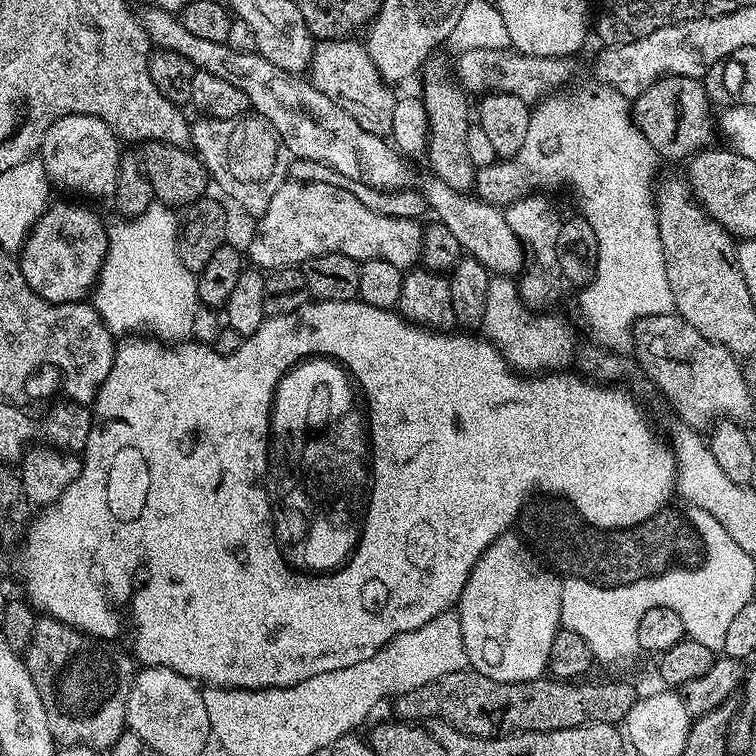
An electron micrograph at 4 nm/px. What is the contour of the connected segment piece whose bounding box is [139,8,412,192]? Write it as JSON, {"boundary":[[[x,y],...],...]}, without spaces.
{"boundary":[[[144,8],[139,18],[156,48],[174,50],[174,54],[190,58],[197,70],[215,74],[225,82],[238,86],[238,90],[246,94],[251,111],[274,126],[295,159],[312,160],[323,167],[325,164],[338,175],[357,180],[380,192],[399,192],[411,185],[408,184],[412,180],[412,168],[407,164],[409,161],[385,137],[362,130],[362,126],[358,126],[358,122],[354,122],[342,106],[330,102],[330,98],[326,98],[326,94],[319,92],[307,79],[279,68],[255,50],[243,52],[234,50],[226,42],[209,42],[207,38],[195,37],[182,26],[177,13],[161,8]]]}

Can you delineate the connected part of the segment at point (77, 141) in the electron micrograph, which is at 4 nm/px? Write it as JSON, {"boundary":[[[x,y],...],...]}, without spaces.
{"boundary":[[[63,115],[43,135],[38,158],[47,172],[49,183],[94,198],[113,197],[120,173],[122,144],[110,126],[94,115]]]}

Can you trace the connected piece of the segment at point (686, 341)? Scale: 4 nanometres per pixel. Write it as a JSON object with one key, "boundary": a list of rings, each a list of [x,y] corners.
{"boundary":[[[675,311],[657,316],[647,316],[638,321],[632,328],[634,353],[640,368],[656,383],[656,388],[672,403],[672,408],[681,416],[687,427],[697,430],[711,429],[717,423],[716,412],[721,412],[732,422],[743,422],[752,416],[752,392],[748,389],[748,380],[740,369],[741,361],[726,346],[718,342],[710,342],[710,338],[702,338],[690,322],[686,322]]]}

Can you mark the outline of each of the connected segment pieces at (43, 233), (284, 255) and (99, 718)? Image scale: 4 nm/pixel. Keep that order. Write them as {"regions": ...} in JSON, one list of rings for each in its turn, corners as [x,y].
{"regions":[[[[52,202],[28,232],[18,259],[22,278],[34,294],[52,304],[78,304],[95,289],[107,253],[108,228],[98,213],[80,204]]],[[[321,178],[310,180],[284,181],[284,185],[270,198],[270,206],[255,221],[256,233],[246,247],[246,256],[255,267],[261,270],[291,268],[303,265],[305,260],[322,254],[346,254],[346,258],[358,261],[381,260],[390,262],[395,268],[408,270],[420,260],[424,229],[416,218],[398,218],[378,214],[363,199],[360,201],[348,188],[339,188],[336,184],[327,184]]],[[[41,615],[34,626],[34,638],[22,659],[30,670],[30,678],[34,678],[34,686],[38,686],[42,706],[46,706],[46,722],[50,722],[50,734],[56,739],[57,745],[97,750],[113,748],[126,731],[126,708],[132,681],[136,679],[138,671],[133,657],[127,651],[106,646],[105,641],[97,640],[95,636],[88,636],[52,616]]]]}

